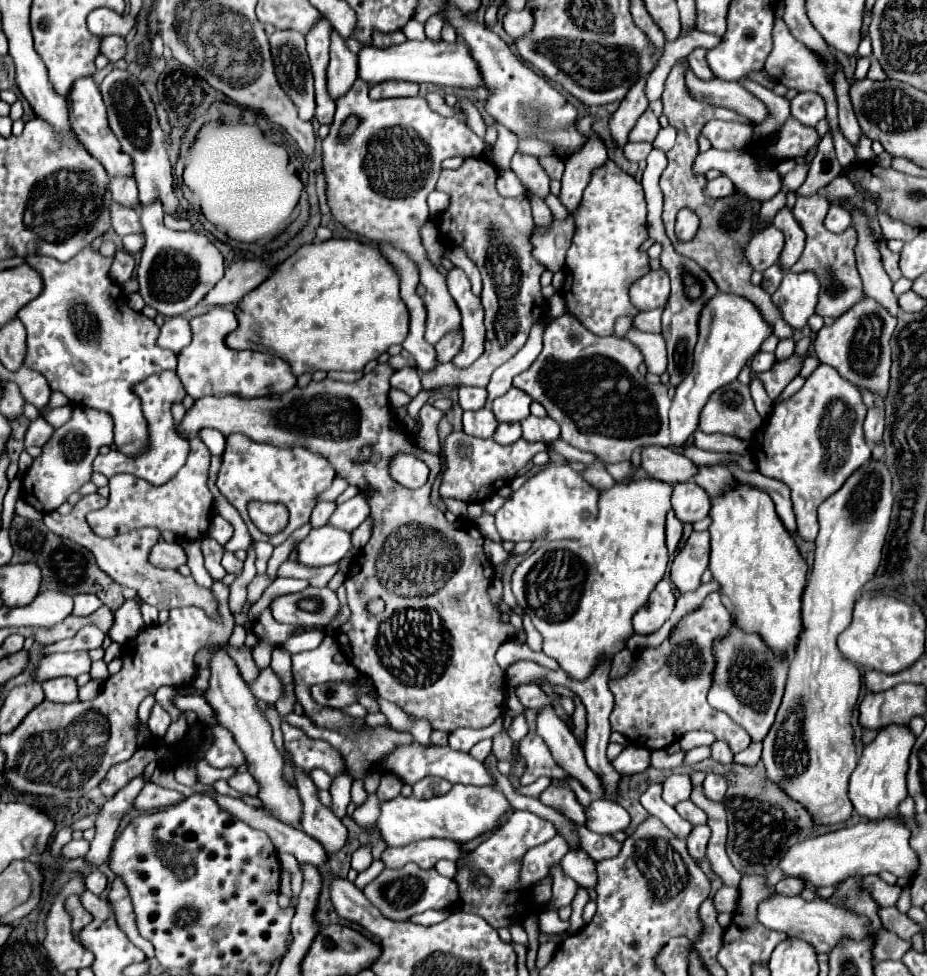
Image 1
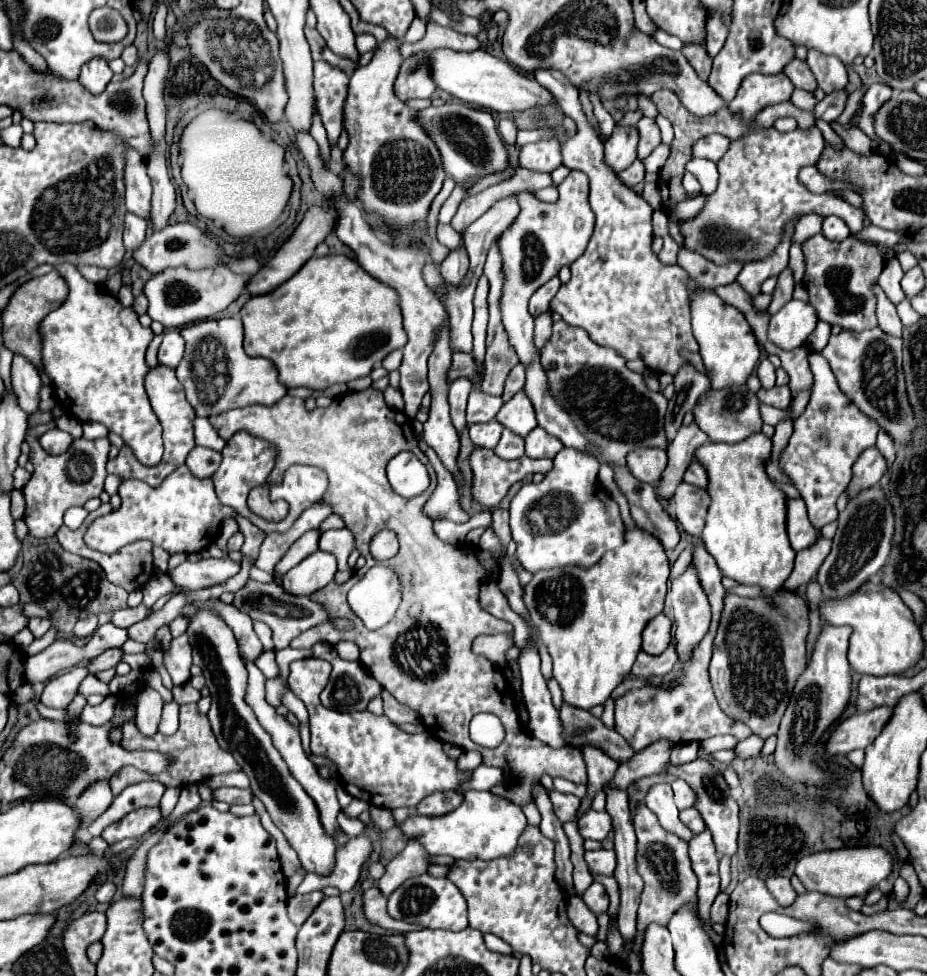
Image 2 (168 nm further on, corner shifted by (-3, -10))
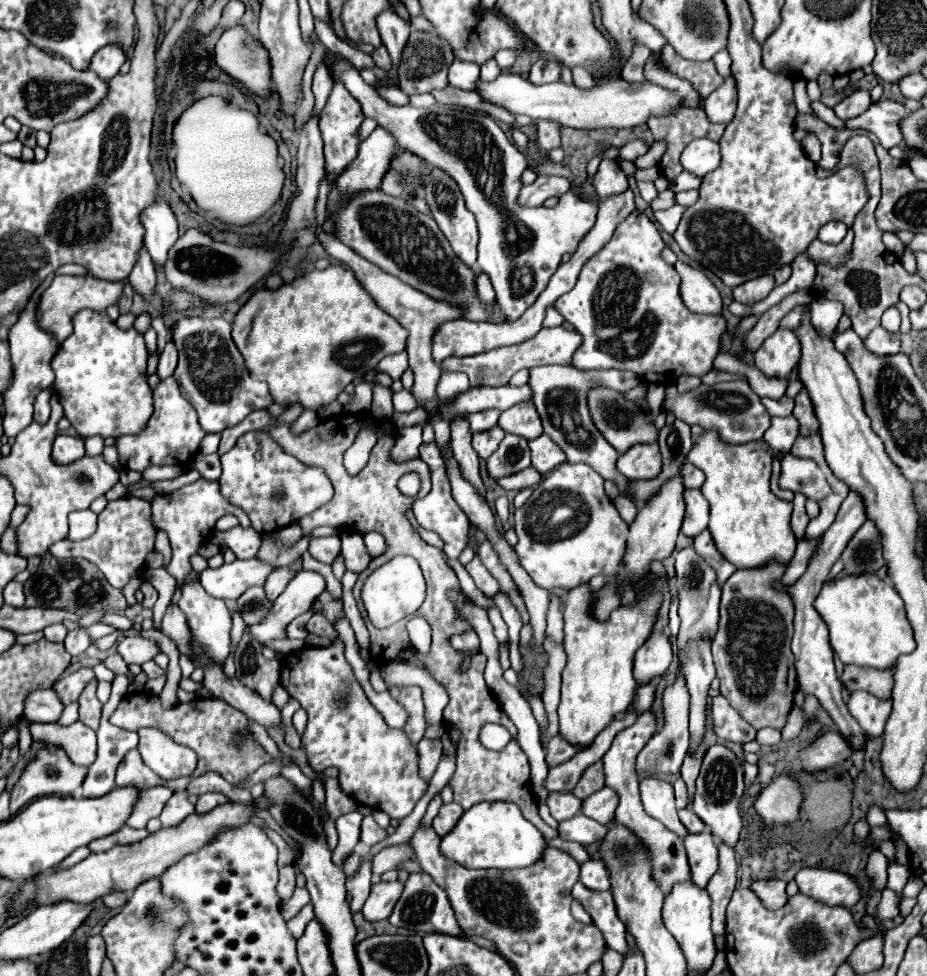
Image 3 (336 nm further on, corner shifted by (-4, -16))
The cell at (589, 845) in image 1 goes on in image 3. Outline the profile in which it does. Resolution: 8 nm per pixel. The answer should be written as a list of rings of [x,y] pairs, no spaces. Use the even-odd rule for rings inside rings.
[[[591,858],[587,860],[583,866],[581,866],[581,876],[579,876],[579,882],[589,888],[589,890],[609,890],[611,884],[609,884],[609,874],[605,870],[605,864],[599,860],[599,858]]]

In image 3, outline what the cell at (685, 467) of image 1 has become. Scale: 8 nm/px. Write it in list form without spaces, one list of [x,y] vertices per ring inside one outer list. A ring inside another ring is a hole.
[[[637,444],[617,460],[617,470],[629,480],[651,480],[661,472],[661,454],[657,444]]]

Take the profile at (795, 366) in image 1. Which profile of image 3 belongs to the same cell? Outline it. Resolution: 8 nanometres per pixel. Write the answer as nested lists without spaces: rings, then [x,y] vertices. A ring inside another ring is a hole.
[[[783,396],[783,398],[779,398],[779,400],[761,398],[761,404],[767,408],[769,416],[781,416],[781,418],[789,416],[789,414],[793,412],[793,406],[795,406],[793,398],[789,398],[789,396]]]

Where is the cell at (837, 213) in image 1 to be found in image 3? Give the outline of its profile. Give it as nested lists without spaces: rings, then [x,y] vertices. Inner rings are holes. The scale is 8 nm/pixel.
[[[829,222],[819,230],[819,240],[827,242],[827,244],[839,244],[839,240],[843,240],[847,232],[847,226],[841,222]]]

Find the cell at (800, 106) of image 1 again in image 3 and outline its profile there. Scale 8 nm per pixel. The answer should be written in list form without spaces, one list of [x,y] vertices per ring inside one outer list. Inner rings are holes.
[[[855,90],[853,94],[849,94],[843,102],[839,102],[833,110],[835,114],[841,118],[841,120],[847,120],[847,118],[855,118],[859,116],[861,112],[865,112],[871,104],[871,94],[869,90]]]

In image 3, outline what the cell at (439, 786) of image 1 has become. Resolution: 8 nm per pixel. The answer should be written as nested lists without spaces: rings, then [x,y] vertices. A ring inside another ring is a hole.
[[[451,802],[451,804],[443,804],[441,810],[439,810],[439,814],[437,814],[435,820],[433,820],[433,828],[435,828],[435,832],[437,832],[439,836],[449,834],[449,832],[455,828],[457,820],[461,818],[461,814],[463,814],[463,808],[461,808],[459,804],[455,804],[455,802]]]

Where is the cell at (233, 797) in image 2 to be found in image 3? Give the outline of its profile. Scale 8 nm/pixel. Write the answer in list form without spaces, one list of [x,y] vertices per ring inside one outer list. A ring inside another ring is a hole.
[[[203,794],[203,796],[199,796],[199,800],[197,800],[197,804],[195,804],[195,812],[197,814],[205,814],[205,812],[211,812],[215,806],[221,806],[221,804],[225,804],[225,802],[229,802],[223,794]]]

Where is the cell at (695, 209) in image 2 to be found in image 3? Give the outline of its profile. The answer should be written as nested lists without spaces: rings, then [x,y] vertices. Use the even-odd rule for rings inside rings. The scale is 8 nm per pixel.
[[[671,206],[671,208],[667,208],[667,210],[655,212],[655,218],[659,220],[659,224],[663,226],[665,232],[673,234],[673,232],[677,230],[677,226],[679,226],[679,220],[681,220],[683,212],[685,212],[683,206]]]

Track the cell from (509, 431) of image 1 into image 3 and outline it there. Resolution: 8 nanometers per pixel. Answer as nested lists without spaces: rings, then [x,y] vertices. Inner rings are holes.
[[[507,434],[501,440],[497,452],[493,452],[491,458],[487,460],[487,470],[493,480],[521,472],[529,466],[531,466],[531,458],[529,458],[527,440],[517,434]]]

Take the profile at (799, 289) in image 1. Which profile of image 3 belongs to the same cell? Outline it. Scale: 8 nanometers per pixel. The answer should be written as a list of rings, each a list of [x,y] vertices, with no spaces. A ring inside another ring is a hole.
[[[777,330],[755,352],[755,366],[769,378],[787,378],[797,366],[801,346],[793,330]]]

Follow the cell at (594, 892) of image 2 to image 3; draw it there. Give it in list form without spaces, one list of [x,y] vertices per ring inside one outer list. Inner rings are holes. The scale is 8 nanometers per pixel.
[[[577,882],[573,886],[573,898],[585,906],[589,916],[597,924],[597,928],[603,932],[609,948],[617,950],[623,956],[631,952],[627,938],[625,938],[625,926],[615,912],[613,896],[609,890],[607,892],[593,892],[593,890],[585,888],[581,882]]]

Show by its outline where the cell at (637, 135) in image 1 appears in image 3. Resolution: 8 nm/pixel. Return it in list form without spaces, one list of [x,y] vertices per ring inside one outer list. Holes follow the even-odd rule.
[[[633,140],[633,142],[627,142],[625,146],[619,148],[619,158],[635,160],[635,158],[643,156],[647,150],[649,150],[649,146],[643,140]]]

